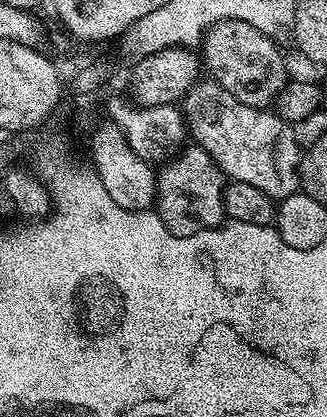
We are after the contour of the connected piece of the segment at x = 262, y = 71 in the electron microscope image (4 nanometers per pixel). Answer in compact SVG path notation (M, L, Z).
M241 20L220 21L213 25L201 41L201 58L212 80L229 95L247 106L263 109L272 106L282 87L289 80L278 42Z

